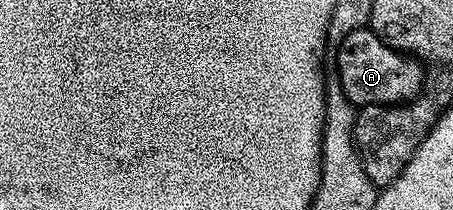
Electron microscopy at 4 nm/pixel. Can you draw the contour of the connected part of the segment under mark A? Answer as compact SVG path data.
M368 26L351 30L351 34L347 34L347 38L343 38L343 42L335 49L335 56L335 74L339 78L339 85L355 106L404 104L420 96L424 87L424 63L418 63L414 57L385 44Z

